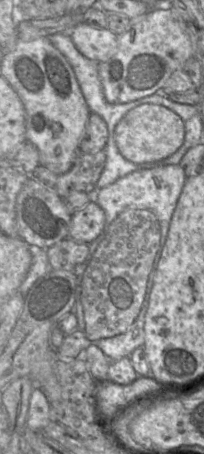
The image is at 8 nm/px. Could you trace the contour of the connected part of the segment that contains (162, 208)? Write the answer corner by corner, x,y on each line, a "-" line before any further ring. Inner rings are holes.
179,165
157,166
151,169
140,169
127,174
111,185
89,193
91,202
96,202
103,210
106,226
121,212
127,209
145,209
152,211
160,224
160,246
165,245
170,221
184,187
186,176

